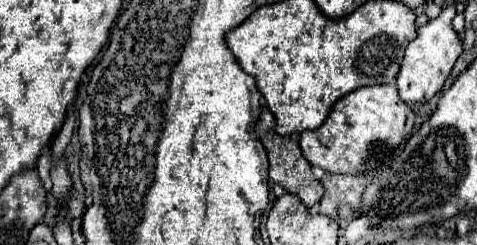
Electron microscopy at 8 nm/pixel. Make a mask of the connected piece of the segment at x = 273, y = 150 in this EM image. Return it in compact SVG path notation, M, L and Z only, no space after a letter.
M261 107L261 117L259 117L257 125L255 125L255 135L261 139L261 143L263 143L265 151L267 151L267 157L269 157L269 179L273 183L281 185L285 191L297 195L305 207L311 207L313 203L317 203L323 197L323 185L313 177L311 165L303 157L303 153L299 149L299 143L295 143L291 137L277 135L273 127L275 127L273 113L267 107Z

